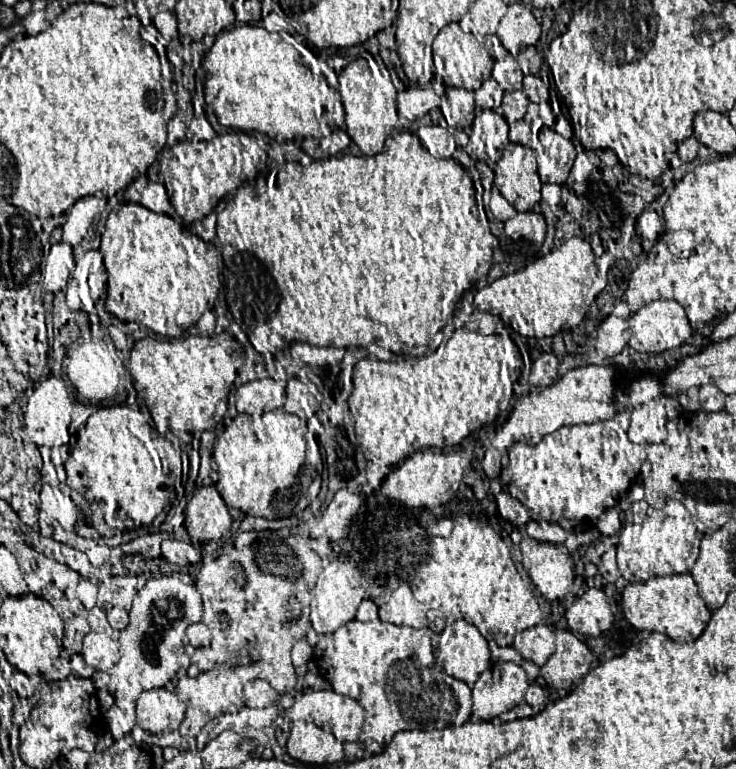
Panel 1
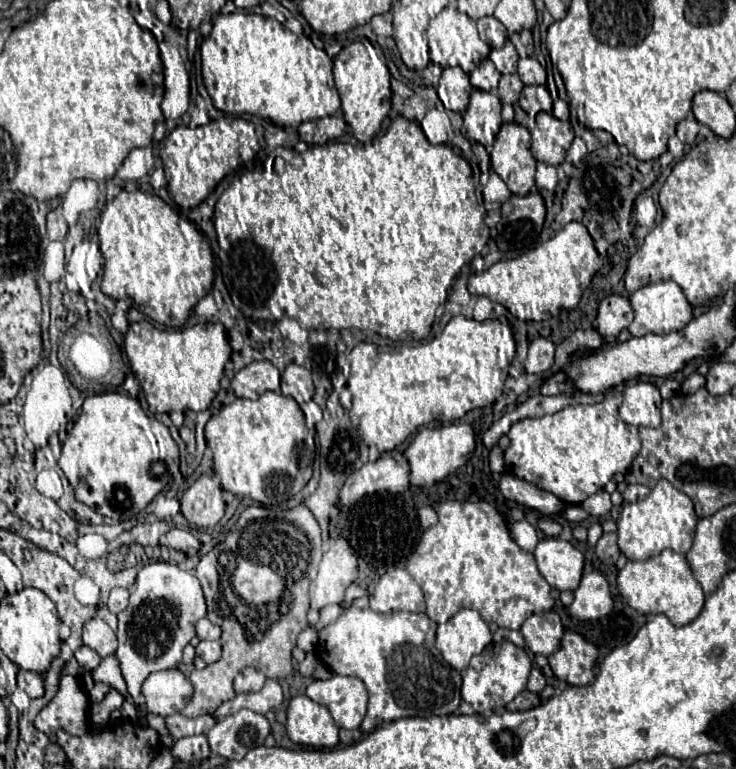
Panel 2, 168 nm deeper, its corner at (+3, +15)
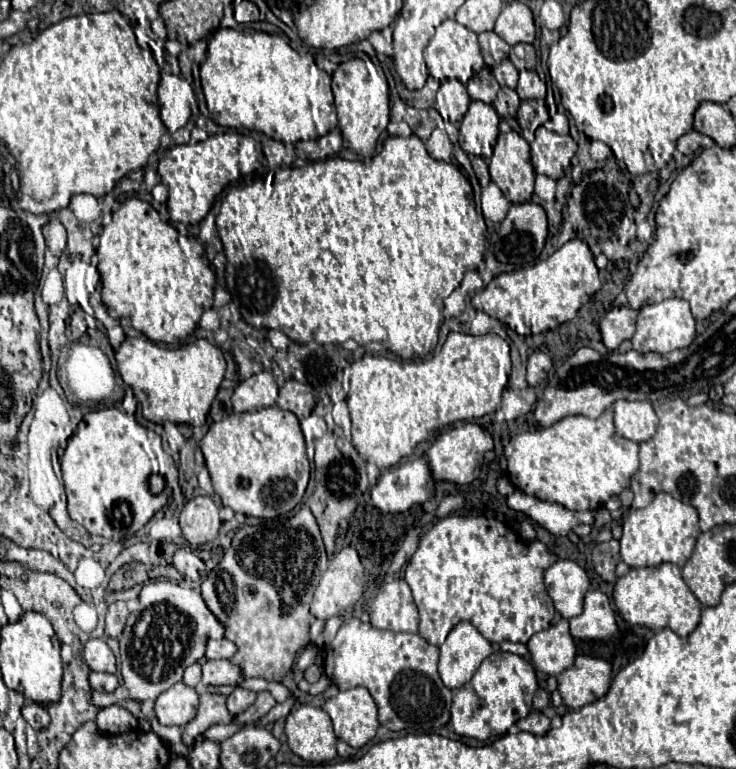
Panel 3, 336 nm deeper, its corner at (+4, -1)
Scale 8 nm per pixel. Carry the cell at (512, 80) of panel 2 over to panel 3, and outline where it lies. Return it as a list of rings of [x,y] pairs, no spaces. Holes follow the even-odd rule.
[[[504,86],[504,88],[500,88],[498,98],[492,102],[492,106],[496,108],[496,112],[502,118],[514,118],[516,112],[518,112],[518,106],[520,106],[520,98],[518,98],[516,90]]]

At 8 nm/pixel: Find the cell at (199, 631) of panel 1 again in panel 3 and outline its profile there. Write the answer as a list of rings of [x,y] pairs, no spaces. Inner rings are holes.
[[[222,638],[222,640],[210,640],[206,644],[206,658],[230,658],[236,652],[236,646]]]

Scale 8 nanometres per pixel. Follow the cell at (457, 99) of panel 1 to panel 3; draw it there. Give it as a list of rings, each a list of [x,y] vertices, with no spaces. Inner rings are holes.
[[[446,80],[436,93],[435,109],[444,121],[460,124],[470,104],[466,86],[460,80]]]

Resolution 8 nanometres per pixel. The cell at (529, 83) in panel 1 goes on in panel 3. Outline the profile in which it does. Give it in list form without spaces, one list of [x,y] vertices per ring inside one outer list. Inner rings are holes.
[[[524,70],[520,72],[516,92],[522,100],[538,100],[546,96],[546,84],[540,80],[540,76],[534,70]]]

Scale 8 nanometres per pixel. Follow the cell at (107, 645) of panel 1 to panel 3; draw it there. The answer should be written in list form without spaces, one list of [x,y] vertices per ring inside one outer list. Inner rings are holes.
[[[90,638],[86,642],[84,662],[88,664],[90,670],[96,670],[96,672],[110,672],[110,674],[116,672],[116,658],[110,646],[106,644],[106,640],[102,638]]]

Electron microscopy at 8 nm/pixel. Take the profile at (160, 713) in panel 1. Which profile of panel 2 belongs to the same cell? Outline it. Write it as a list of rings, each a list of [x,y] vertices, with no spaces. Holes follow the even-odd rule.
[[[169,668],[155,672],[145,680],[143,696],[149,712],[171,716],[181,712],[191,700],[193,686],[179,668]]]

